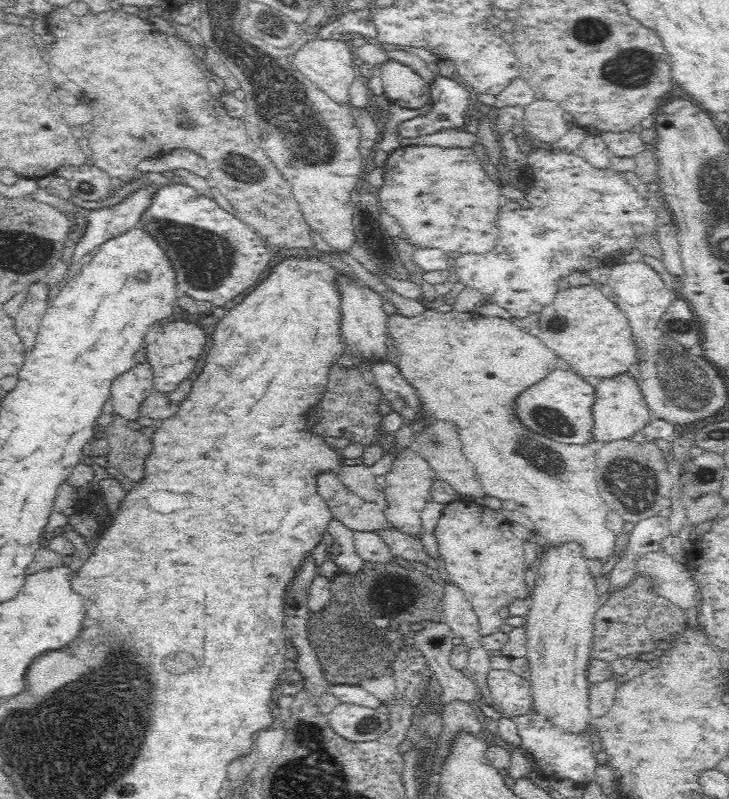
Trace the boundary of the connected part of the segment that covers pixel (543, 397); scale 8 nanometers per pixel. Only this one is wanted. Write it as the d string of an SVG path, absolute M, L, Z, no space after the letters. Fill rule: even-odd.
M552 370L546 378L536 382L518 396L520 420L544 436L552 436L560 442L588 442L592 436L592 408L596 398L596 386L584 382L578 373ZM538 410L538 416L536 416ZM572 424L572 426L570 426Z

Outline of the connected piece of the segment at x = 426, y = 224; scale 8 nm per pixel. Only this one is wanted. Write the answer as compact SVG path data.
M402 146L388 153L383 166L384 183L375 191L378 206L385 214L394 216L397 224L414 247L430 247L445 253L480 253L492 250L496 234L492 234L492 214L500 202L496 182L482 170L473 148L439 148L438 146Z

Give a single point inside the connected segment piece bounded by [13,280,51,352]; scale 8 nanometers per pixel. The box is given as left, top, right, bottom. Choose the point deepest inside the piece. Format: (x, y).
(27, 320)

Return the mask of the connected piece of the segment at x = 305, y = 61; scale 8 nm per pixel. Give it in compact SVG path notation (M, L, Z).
M338 38L316 39L307 42L299 50L291 53L290 62L296 72L300 71L305 78L310 79L328 97L336 100L336 102L344 103L344 105L350 105L351 100L350 96L348 96L348 91L357 78L352 55L352 47Z

